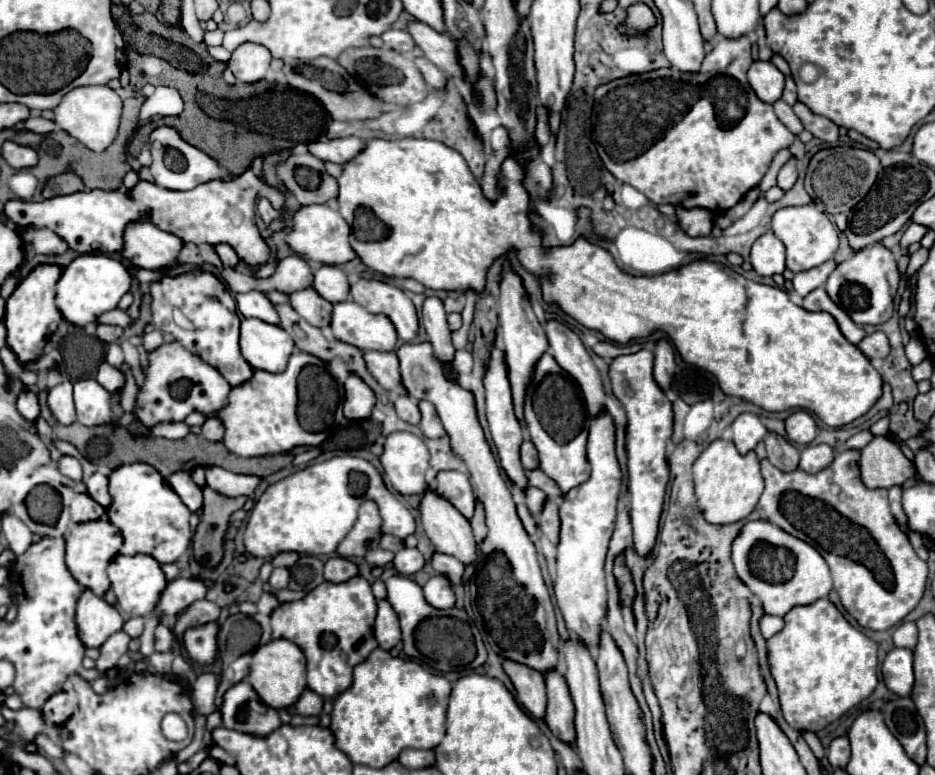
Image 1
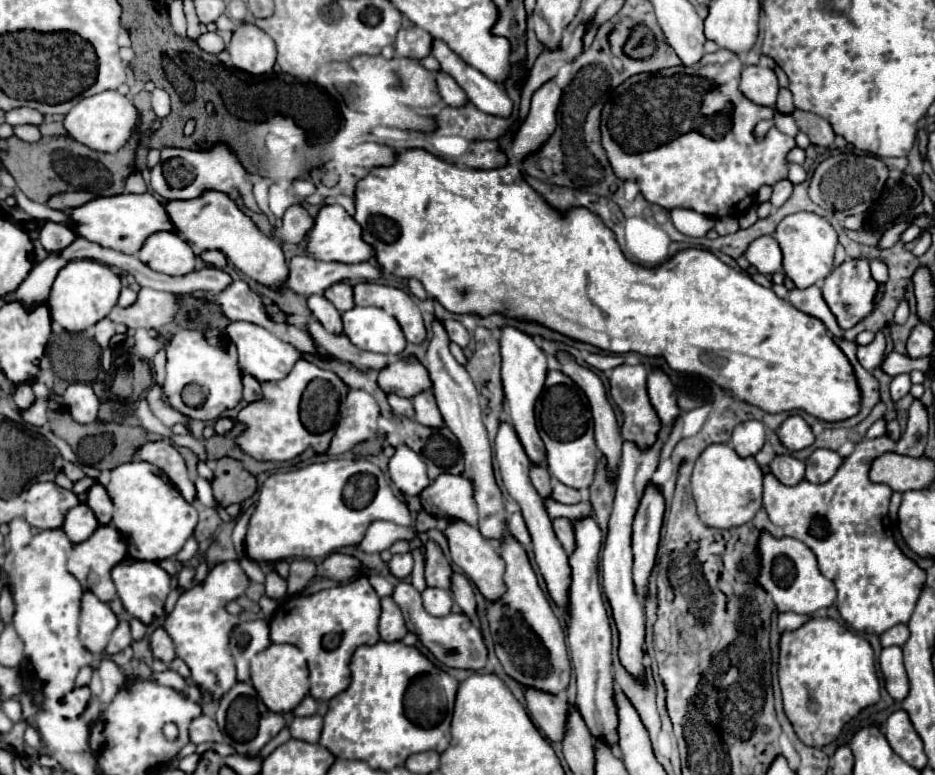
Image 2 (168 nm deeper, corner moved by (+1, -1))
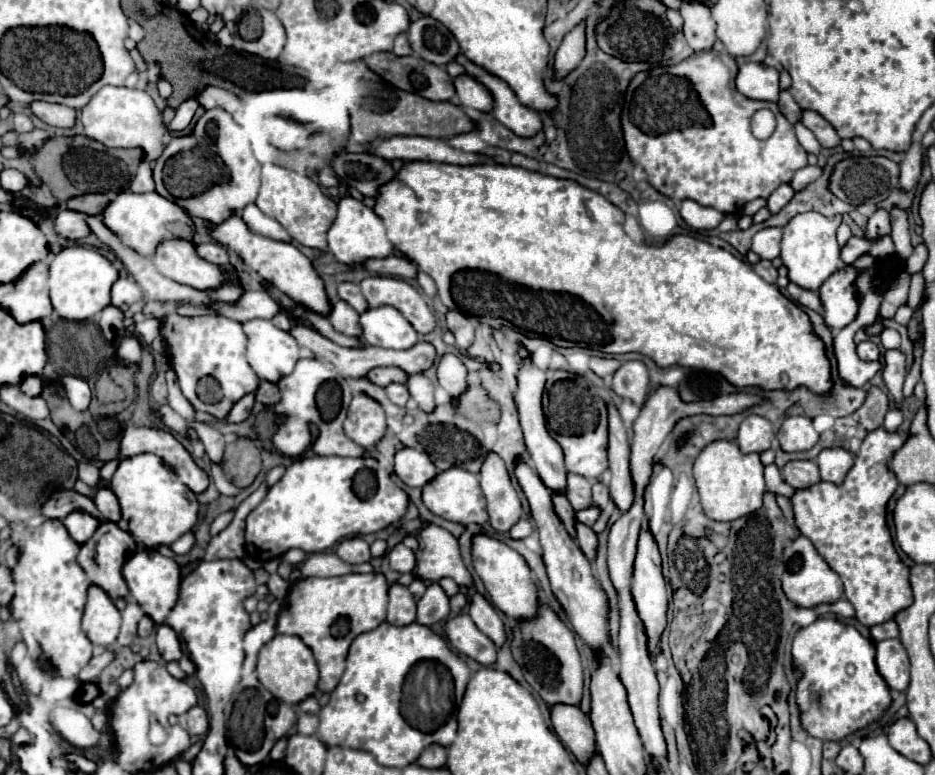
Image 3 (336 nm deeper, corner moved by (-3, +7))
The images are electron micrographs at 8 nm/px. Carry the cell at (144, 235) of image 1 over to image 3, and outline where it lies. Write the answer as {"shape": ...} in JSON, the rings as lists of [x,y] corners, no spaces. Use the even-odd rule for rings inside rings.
{"shape":[[[187,240],[161,242],[153,256],[157,270],[167,278],[197,290],[215,290],[225,282],[239,282],[243,286],[239,270],[223,270],[217,264],[209,264],[207,260],[201,260],[193,248],[193,242]]]}

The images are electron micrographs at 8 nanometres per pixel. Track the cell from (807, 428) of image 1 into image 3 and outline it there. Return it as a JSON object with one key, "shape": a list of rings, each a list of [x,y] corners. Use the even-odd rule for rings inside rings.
{"shape":[[[789,416],[783,420],[781,428],[777,430],[777,440],[783,452],[799,452],[809,450],[819,440],[817,430],[813,428],[811,418],[807,416]]]}

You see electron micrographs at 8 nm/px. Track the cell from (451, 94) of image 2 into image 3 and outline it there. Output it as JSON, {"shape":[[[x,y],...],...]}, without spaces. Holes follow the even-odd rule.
{"shape":[[[463,74],[463,76],[455,78],[455,88],[457,88],[457,96],[463,106],[469,106],[479,112],[493,110],[493,96],[479,80]]]}

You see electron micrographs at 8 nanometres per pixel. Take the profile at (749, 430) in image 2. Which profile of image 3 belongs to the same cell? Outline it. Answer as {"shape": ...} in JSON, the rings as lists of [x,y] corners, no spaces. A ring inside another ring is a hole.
{"shape":[[[747,416],[741,422],[739,434],[737,434],[737,444],[741,448],[741,452],[749,454],[749,452],[765,452],[771,448],[771,440],[773,440],[773,426],[769,420],[761,418],[761,416]]]}

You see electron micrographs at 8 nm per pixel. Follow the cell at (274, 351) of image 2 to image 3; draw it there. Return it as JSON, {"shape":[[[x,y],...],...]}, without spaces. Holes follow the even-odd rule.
{"shape":[[[249,320],[243,330],[247,334],[247,360],[261,380],[277,384],[293,372],[299,346],[289,332],[273,326],[271,320]]]}

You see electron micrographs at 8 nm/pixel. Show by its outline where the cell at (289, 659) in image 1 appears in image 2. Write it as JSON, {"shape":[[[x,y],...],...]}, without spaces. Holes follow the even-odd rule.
{"shape":[[[271,644],[253,658],[251,682],[271,712],[291,712],[309,692],[309,672],[301,650],[291,644]]]}

